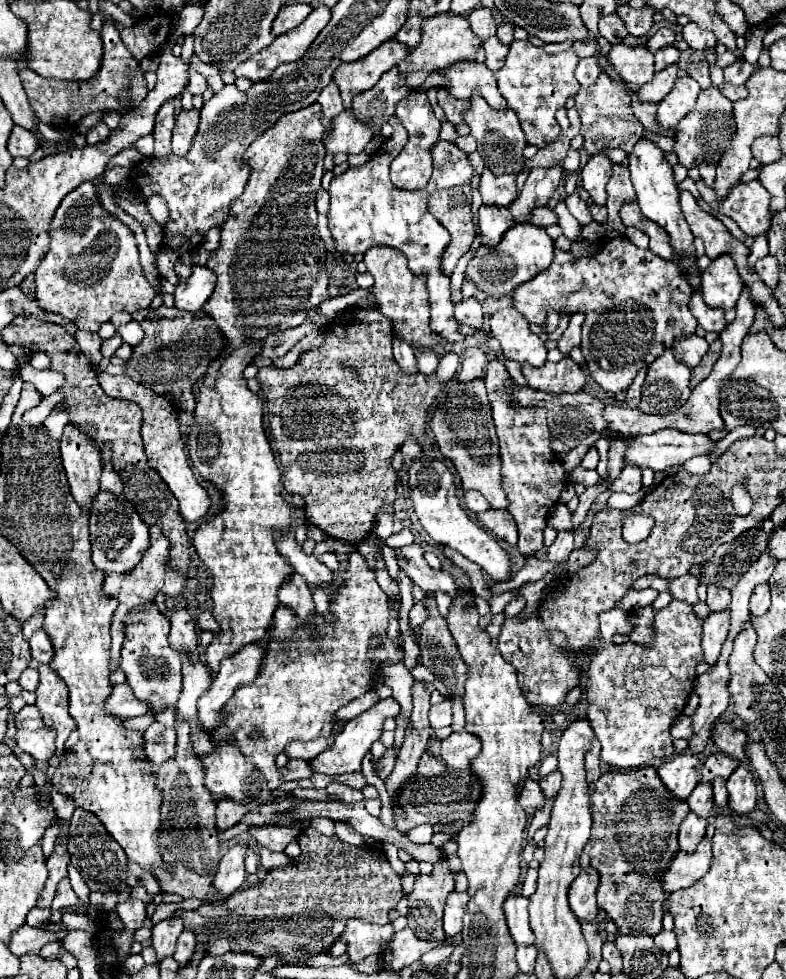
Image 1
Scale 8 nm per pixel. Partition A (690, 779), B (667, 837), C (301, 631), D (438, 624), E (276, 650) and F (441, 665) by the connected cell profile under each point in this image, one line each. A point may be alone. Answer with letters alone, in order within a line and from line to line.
A
B
C E
D F

